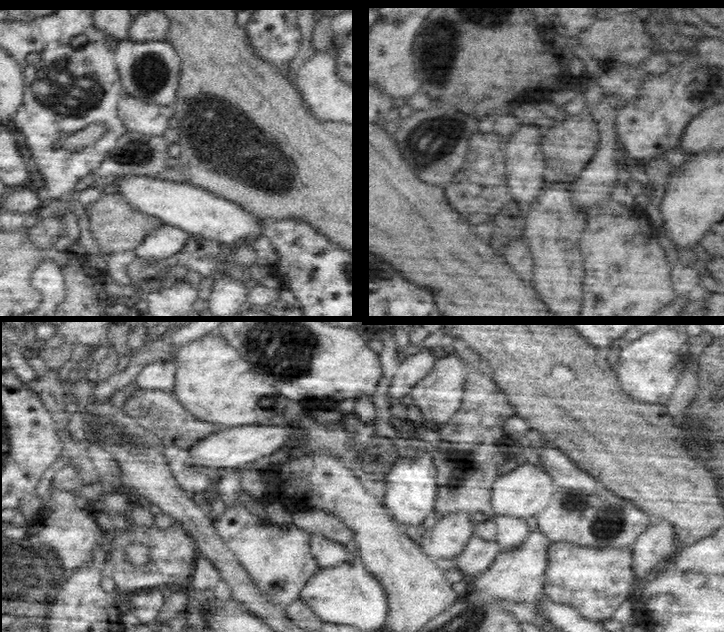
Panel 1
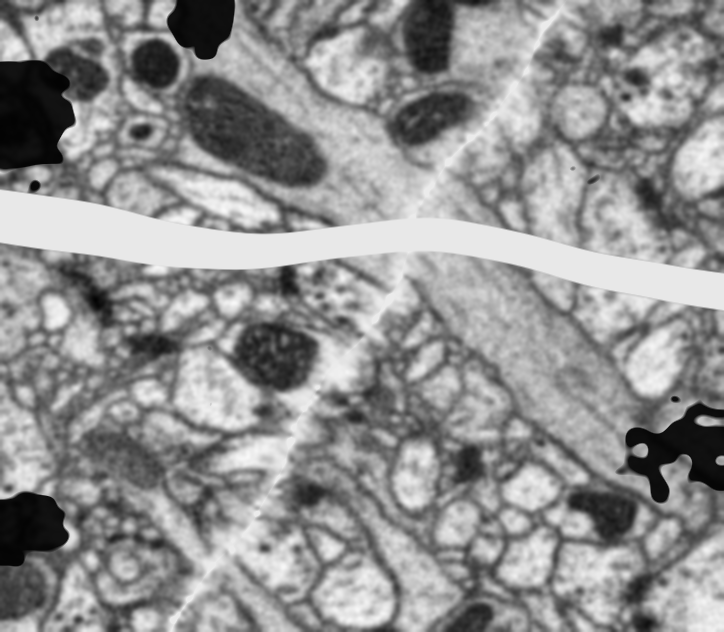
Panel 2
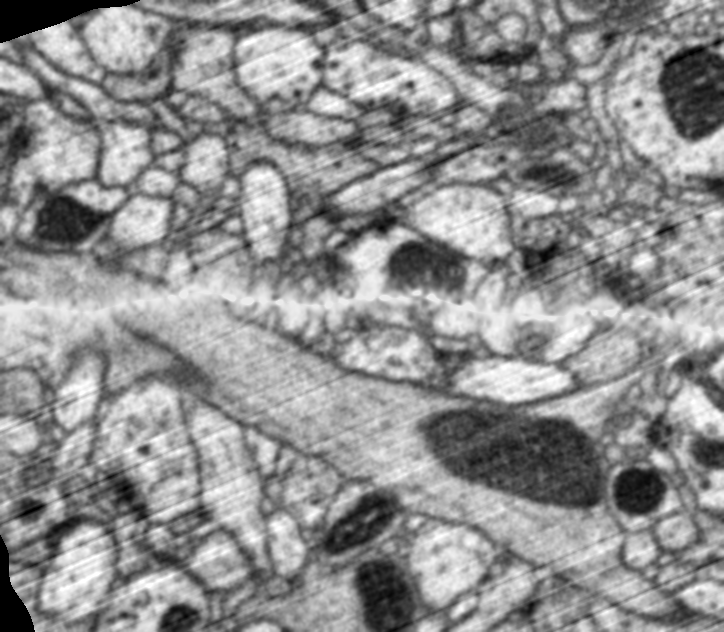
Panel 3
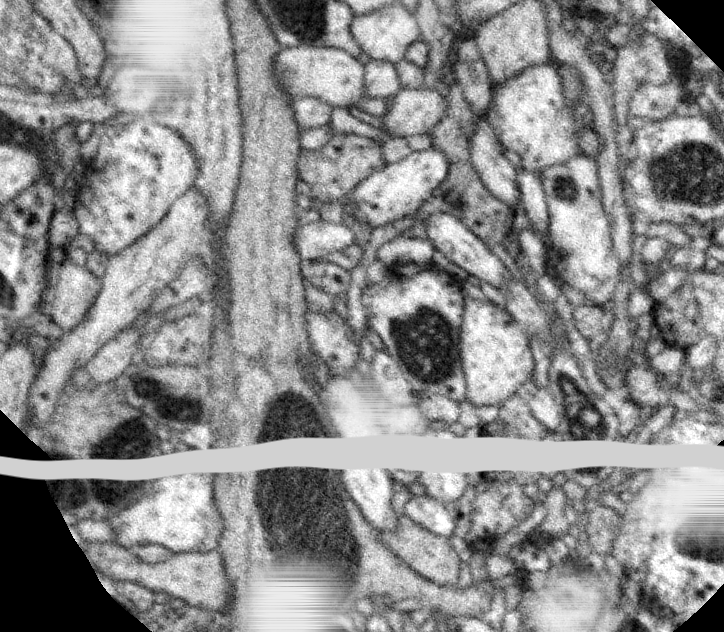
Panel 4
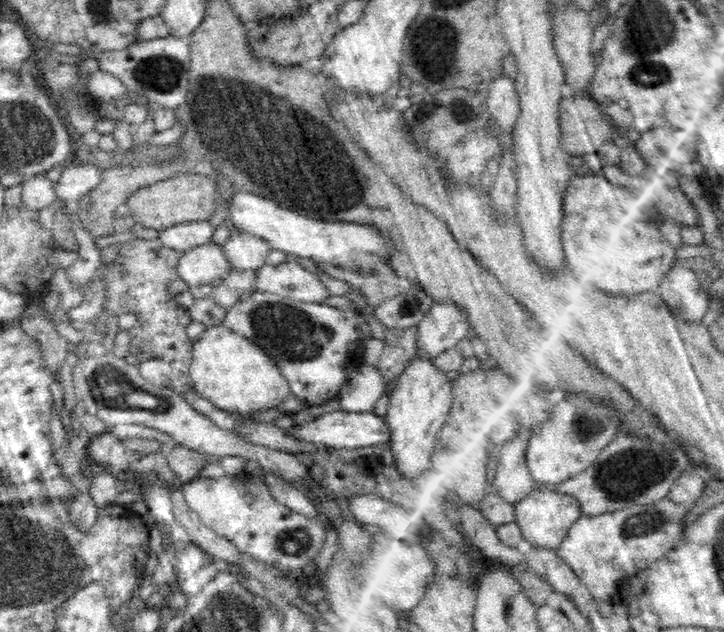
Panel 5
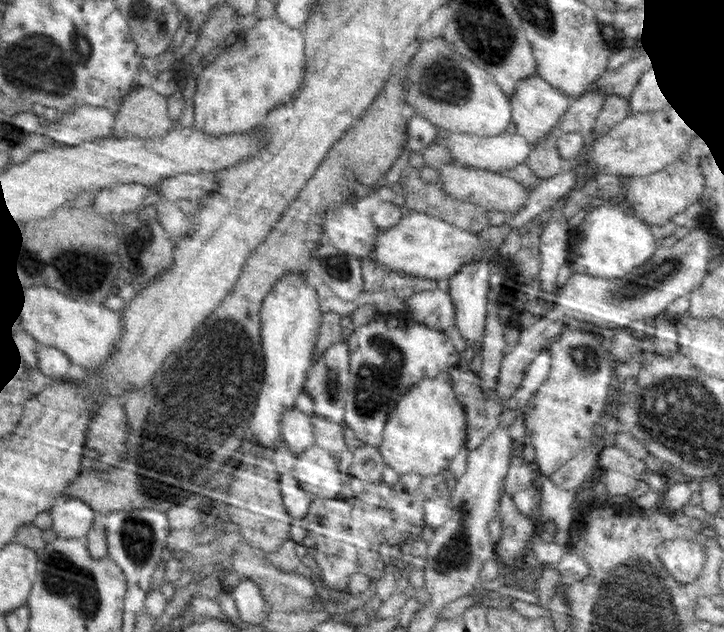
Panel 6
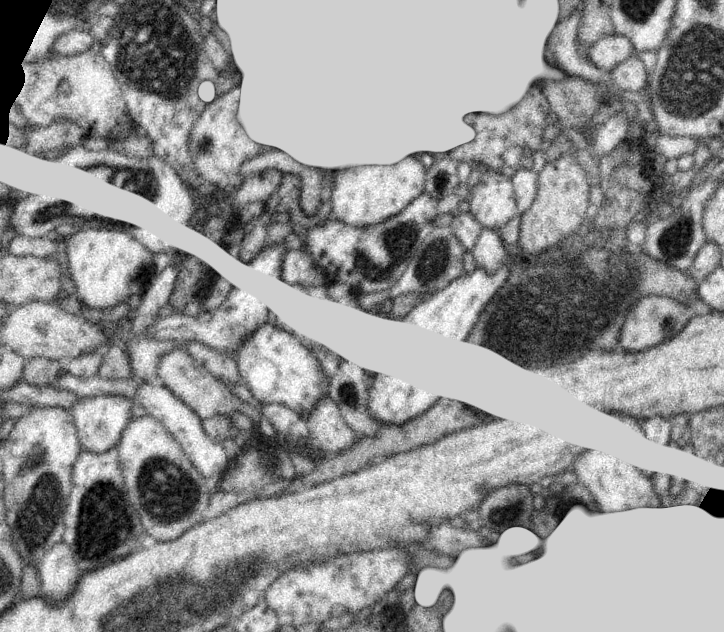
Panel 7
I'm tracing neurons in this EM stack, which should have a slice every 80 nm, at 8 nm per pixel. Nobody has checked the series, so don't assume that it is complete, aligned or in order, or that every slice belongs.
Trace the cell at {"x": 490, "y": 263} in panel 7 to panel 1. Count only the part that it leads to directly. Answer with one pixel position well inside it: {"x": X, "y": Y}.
{"x": 229, "y": 294}

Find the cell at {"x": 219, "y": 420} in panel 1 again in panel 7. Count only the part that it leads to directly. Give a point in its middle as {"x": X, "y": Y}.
{"x": 375, "y": 179}

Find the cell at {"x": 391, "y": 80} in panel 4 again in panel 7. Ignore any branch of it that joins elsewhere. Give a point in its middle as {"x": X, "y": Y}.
{"x": 208, "y": 454}

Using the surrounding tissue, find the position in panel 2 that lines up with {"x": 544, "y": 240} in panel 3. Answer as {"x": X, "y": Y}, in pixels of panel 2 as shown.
{"x": 151, "y": 355}

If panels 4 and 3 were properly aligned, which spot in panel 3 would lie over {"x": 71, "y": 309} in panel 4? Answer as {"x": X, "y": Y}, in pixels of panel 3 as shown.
{"x": 230, "y": 571}

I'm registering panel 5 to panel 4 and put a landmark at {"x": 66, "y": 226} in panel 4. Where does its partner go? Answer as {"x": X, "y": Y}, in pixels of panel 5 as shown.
{"x": 629, "y": 173}

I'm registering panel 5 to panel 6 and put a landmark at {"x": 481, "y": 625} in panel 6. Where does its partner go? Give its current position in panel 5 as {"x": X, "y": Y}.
{"x": 39, "y": 406}

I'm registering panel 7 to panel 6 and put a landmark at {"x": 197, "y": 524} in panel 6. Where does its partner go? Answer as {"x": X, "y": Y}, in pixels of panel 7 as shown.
{"x": 619, "y": 213}

